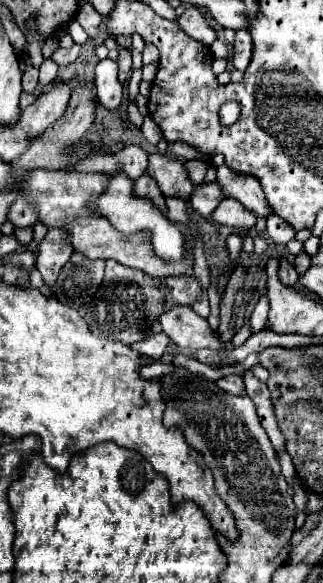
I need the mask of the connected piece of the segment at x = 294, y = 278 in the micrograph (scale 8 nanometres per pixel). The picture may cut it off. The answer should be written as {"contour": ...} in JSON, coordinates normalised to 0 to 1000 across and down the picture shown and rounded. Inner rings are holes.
{"contour":[[[867,448],[867,465],[861,465],[861,475],[867,475],[867,482],[885,489],[885,492],[916,492],[923,489],[923,468],[910,465],[910,461],[879,461],[885,458],[885,448]]]}

